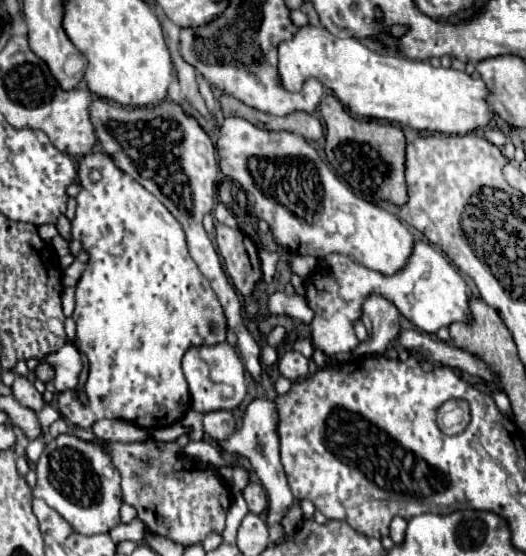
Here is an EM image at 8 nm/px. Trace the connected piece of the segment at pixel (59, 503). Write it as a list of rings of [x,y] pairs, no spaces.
[[[61,434],[45,444],[45,450],[35,464],[35,472],[37,486],[33,488],[33,496],[45,500],[53,510],[57,510],[73,530],[91,536],[109,532],[121,522],[121,476],[111,458],[99,446],[77,438],[75,434]]]

